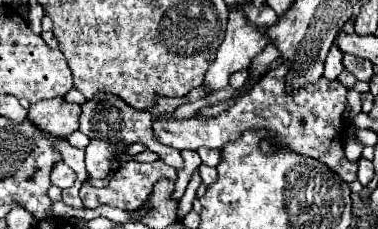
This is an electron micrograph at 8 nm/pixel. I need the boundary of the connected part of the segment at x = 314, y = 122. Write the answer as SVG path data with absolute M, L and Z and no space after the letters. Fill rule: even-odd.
M280 65L276 69L270 69L244 97L240 97L228 111L224 111L220 117L210 119L208 123L200 123L194 115L188 121L170 121L154 123L156 137L170 147L176 149L222 149L224 143L240 139L244 131L256 131L266 129L274 133L274 137L268 137L260 143L262 153L274 153L276 149L294 151L298 155L306 155L312 159L322 161L332 171L336 171L346 183L356 181L358 163L350 163L344 157L344 143L340 139L340 133L346 129L346 123L342 121L342 111L346 107L346 87L340 81L328 81L322 77L314 85L306 85L294 91L294 95L286 95L284 91L284 73L286 67ZM334 137L336 147L334 147Z

